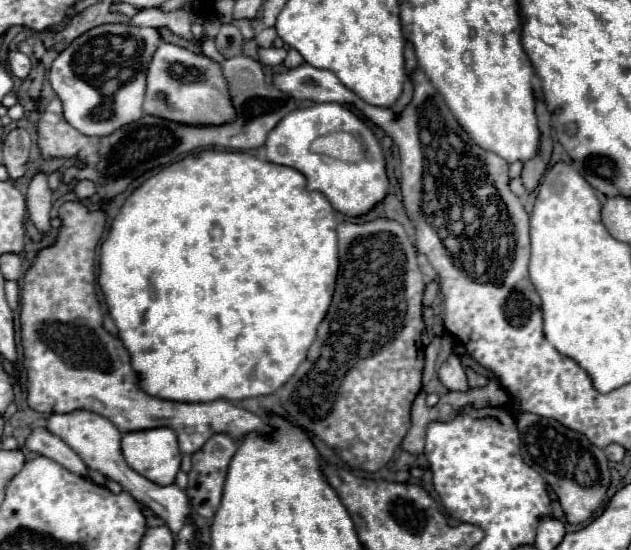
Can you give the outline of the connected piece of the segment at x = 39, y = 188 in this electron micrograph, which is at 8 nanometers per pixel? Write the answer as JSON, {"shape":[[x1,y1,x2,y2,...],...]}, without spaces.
{"shape":[[37,172,27,188,27,212,31,222,41,230,49,230,49,212,51,212,51,188,47,184,47,174]]}

